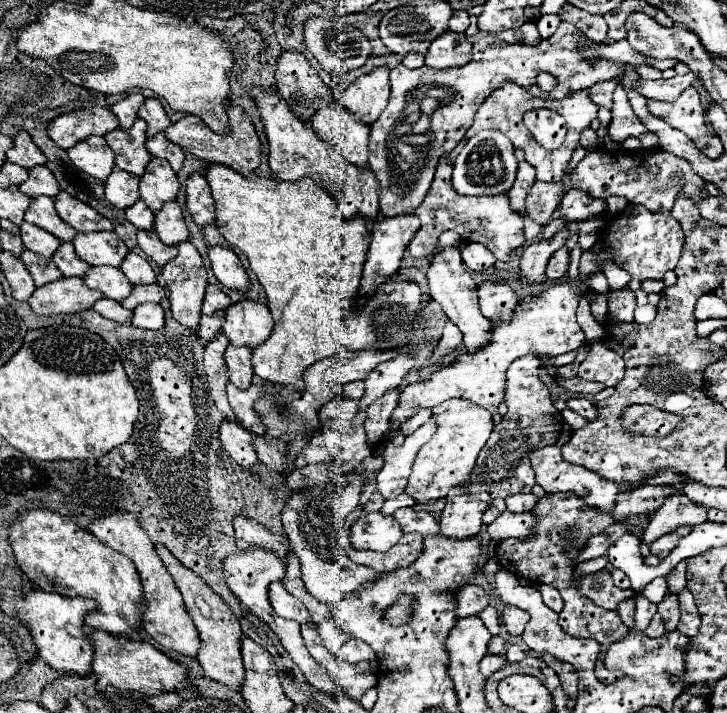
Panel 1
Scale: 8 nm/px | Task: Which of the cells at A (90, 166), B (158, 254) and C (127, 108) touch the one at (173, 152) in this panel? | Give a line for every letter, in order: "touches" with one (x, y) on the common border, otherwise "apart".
A: apart
B: apart
C: apart

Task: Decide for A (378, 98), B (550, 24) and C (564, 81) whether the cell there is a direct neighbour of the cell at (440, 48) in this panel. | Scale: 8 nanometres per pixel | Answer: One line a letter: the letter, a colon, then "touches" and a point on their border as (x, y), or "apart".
A: apart
B: apart
C: touches (452, 66)

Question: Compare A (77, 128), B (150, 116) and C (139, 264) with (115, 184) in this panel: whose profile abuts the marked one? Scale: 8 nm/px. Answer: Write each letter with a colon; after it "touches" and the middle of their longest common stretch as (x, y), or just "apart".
A: apart
B: apart
C: apart

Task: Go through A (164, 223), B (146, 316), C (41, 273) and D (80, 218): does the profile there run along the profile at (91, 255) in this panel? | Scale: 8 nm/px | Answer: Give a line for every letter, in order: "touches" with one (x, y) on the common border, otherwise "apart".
A: apart
B: apart
C: apart
D: touches (95, 231)

